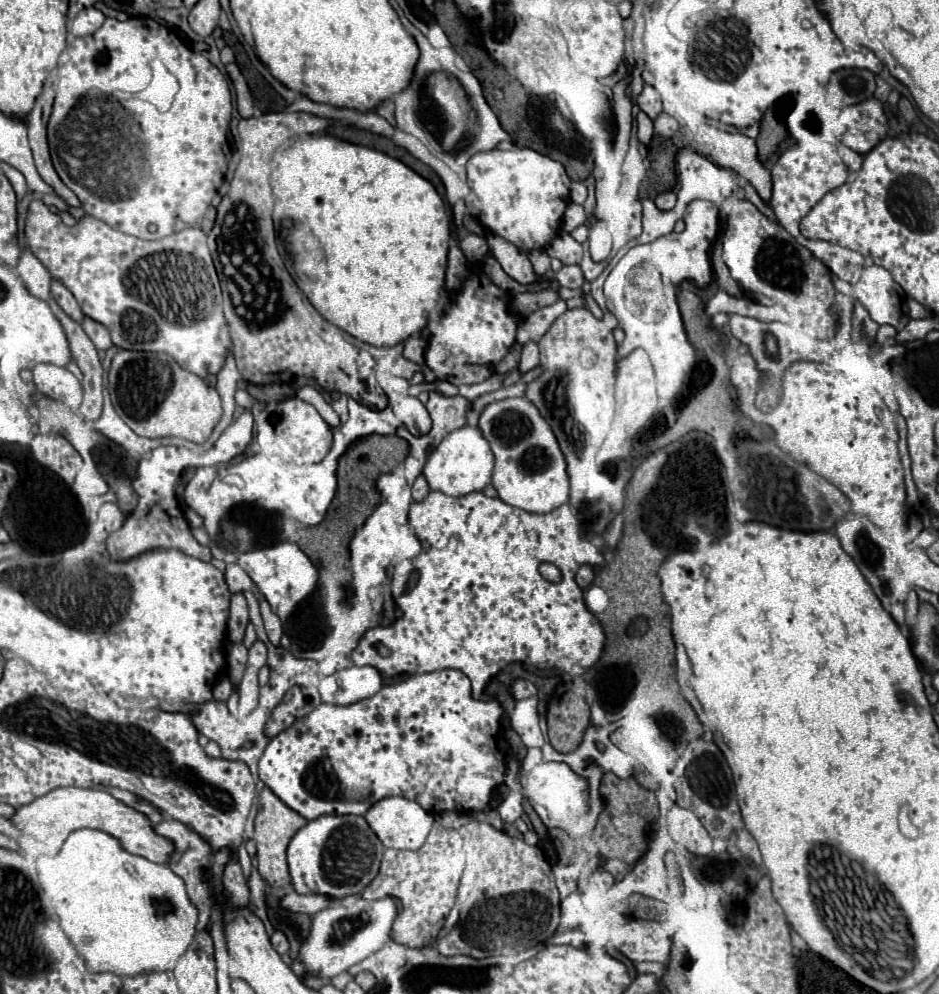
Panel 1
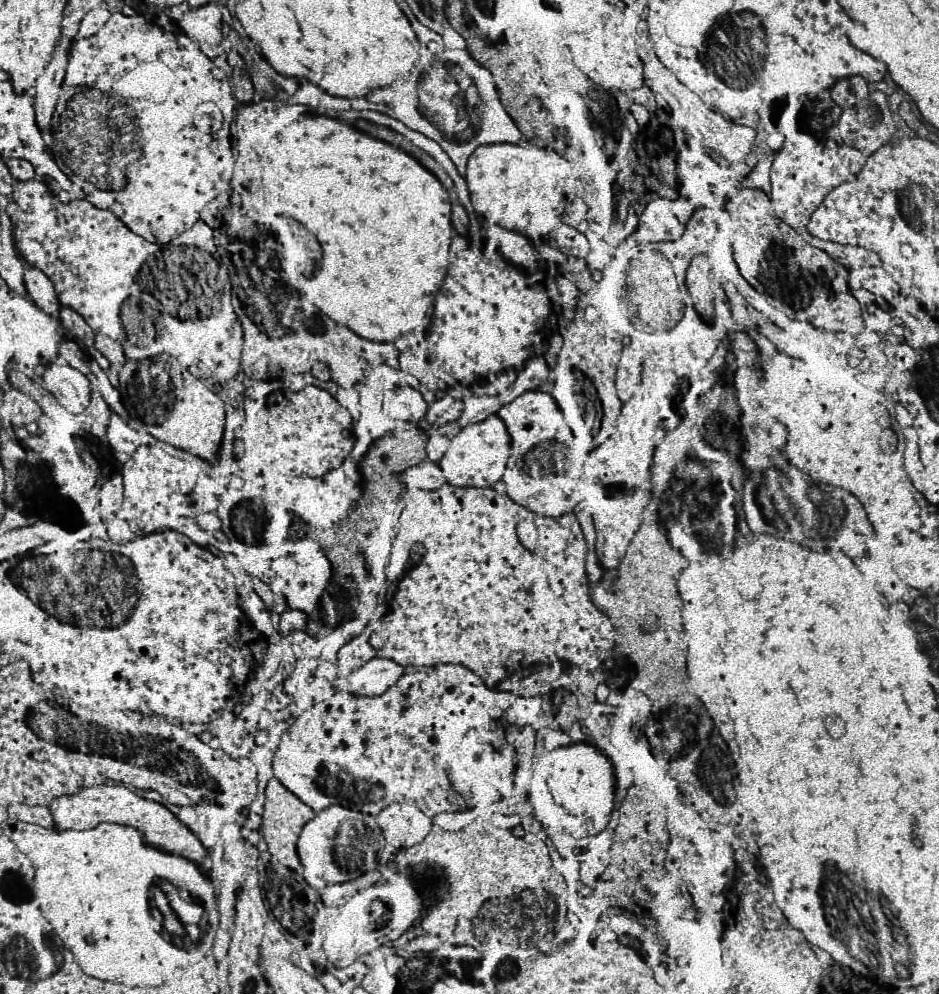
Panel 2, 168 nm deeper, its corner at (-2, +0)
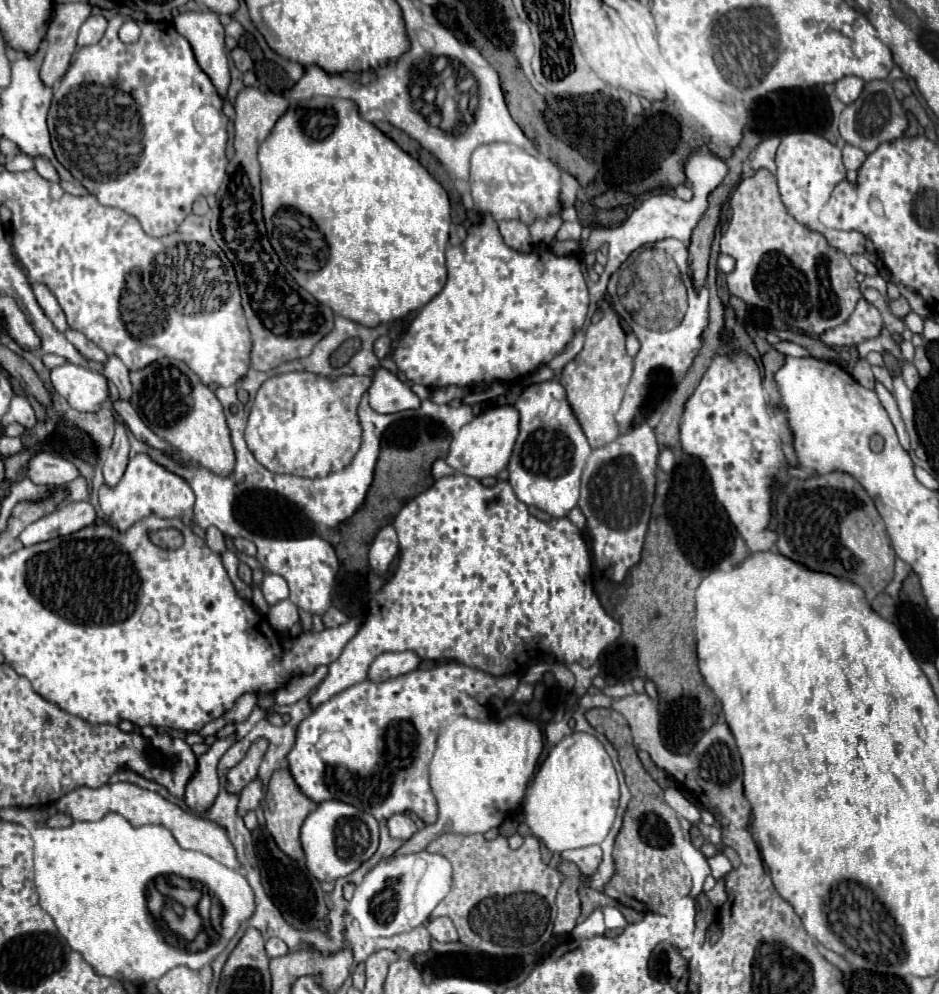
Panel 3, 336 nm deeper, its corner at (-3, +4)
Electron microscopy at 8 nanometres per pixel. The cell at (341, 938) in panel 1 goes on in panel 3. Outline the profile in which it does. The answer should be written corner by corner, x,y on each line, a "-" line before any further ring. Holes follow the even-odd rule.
418,851
394,857
382,857
356,887
350,901
350,911
368,937
392,937
396,933
412,931
430,919
434,907
448,895
452,883
452,865
440,853

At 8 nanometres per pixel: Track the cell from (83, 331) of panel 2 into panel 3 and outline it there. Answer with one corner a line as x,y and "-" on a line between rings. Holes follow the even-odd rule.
68,329
64,335
66,335
66,339
68,339
86,359
94,359
94,361
98,361
98,363
102,363
102,365
104,365
104,361
108,361
108,355
106,355
98,345
94,345
92,341
88,341
80,331

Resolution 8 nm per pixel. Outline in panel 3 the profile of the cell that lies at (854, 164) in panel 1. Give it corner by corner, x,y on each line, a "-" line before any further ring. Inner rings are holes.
846,145
842,149
842,153
844,153
844,165
846,165
846,169
858,169
864,163
864,159
866,159
866,153
862,149
854,147
854,145

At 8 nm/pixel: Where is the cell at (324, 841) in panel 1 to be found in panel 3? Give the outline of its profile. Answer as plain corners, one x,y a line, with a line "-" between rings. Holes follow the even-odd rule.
322,801
306,817
302,825
302,847
306,853
308,871
320,881
336,881
350,875
364,861
368,861
378,849
378,821
348,803
342,801

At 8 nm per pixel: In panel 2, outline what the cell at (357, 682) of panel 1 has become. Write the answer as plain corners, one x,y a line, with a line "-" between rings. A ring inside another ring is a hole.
375,657
355,669
343,683
343,693
355,697
377,697
385,693
403,673
403,667
395,661

